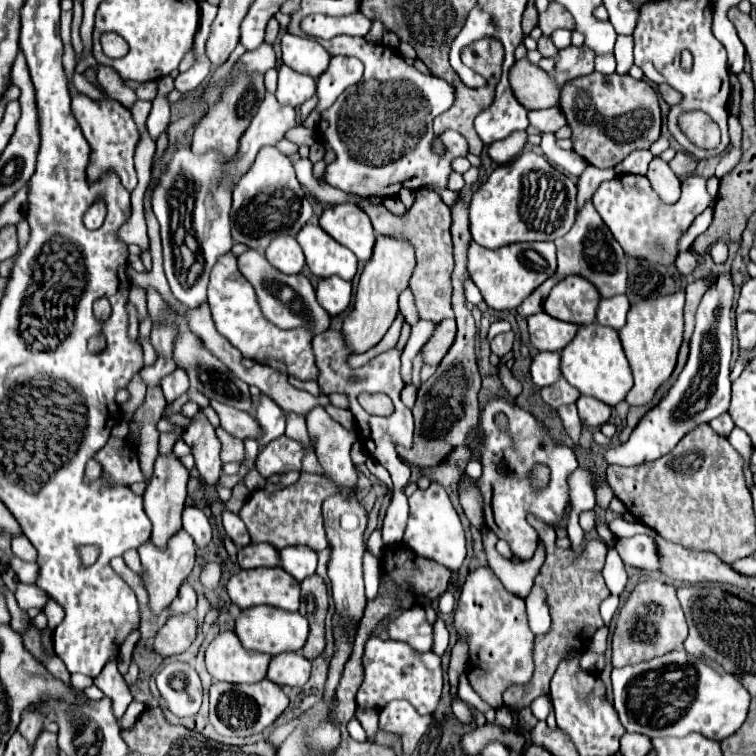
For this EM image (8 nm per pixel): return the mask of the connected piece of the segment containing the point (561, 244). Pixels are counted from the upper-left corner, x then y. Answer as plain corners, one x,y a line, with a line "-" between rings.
590,200
582,206
582,212
578,214
574,228
566,236
558,238
554,244
558,248
558,270
554,274
554,280
562,280
568,274
582,274
598,288
602,298
610,298
610,296
626,292
628,280
626,280
624,252
620,244
614,240
612,232
602,222
600,214
596,212

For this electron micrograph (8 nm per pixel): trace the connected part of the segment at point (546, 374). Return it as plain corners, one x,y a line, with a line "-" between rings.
538,352
532,358
530,376
532,376
532,382
540,388
554,384
562,376
560,374
560,356
556,352

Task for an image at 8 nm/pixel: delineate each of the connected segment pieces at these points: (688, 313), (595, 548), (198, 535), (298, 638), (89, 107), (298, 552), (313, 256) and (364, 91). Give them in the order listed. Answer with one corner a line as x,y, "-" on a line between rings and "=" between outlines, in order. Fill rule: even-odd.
696,280
692,284
688,284
686,288
686,308
684,308
684,318
686,318
686,330
684,330
684,338
690,340
692,336
692,330
694,330
694,314
696,314
696,308
700,304
700,298
704,296
708,288
708,282
706,280
=
528,514
526,518
528,518
532,528
540,528
540,538
546,544
546,562
544,562
538,578
536,578
536,584
540,584
546,590
546,594
548,594
552,626
550,626
550,630
546,634
536,636
536,644
534,644
536,670
534,670
532,680
528,684
524,684
524,686
514,686
514,688
506,690
506,694
504,694
504,704
508,708
516,708
516,710
520,710
524,706
530,706
530,702
534,698
548,694
550,680
552,680
558,664
562,662
562,658
568,652
578,652
578,654
586,652
586,646
590,644
590,638
594,636
594,632
600,626
604,626
604,622
600,618
600,612
598,612
598,606
600,606
600,602
604,598
610,596
610,592
608,592
608,588
604,584
604,578
602,578
604,558
606,558
606,552
608,552
608,548
606,548
606,544
602,540
588,540
584,544
580,560
574,560
574,566
570,566
572,560
564,558
564,562
560,562
558,560
560,554
554,548
554,542
550,542
546,538
546,530
550,528
550,524
546,524
542,518
538,518
534,514
=
186,506
182,514
182,528
194,538
198,548
206,548
212,540
212,526
206,514
196,506
=
254,606
250,610
242,610
234,628
244,648
254,652
266,652
272,656
278,656
282,652
300,652
306,644
308,630
308,620
302,614
274,606
=
76,94
72,98
72,112
84,132
84,138
90,142
92,158
88,166
88,174
98,178
104,170
116,170
122,184
132,192
136,188
136,170
134,170
134,150
138,144
138,128
128,108
120,102
110,100
108,96
100,100
92,100
86,94
=
288,546
288,548
280,550
280,558
282,558
282,568
288,574
292,574
298,582
302,582
304,578
308,578
316,572
318,556
312,548
=
306,224
298,232
298,242
306,256
306,266
318,278
340,276
344,280
352,280
356,274
356,256
332,236
328,236
320,226
=
334,36
332,40
320,40
320,44
328,50
328,54
352,54
356,56
364,66
364,78
356,86
350,86
338,100
322,112
322,120
318,124
318,136
326,140
334,152
336,160
328,164
324,180
340,188
344,192
352,192
358,196
396,196
402,188
408,188
412,192
426,188
426,186
438,186
438,188
448,188
448,176
452,174
452,160
466,156
468,154
468,142
462,134
442,134
442,142
446,146
446,154
438,156
432,152
432,120
440,114
446,112
454,104
454,88
436,76
426,76
418,72
414,66
406,64
402,54
394,48
388,48
384,44
370,44
364,38
354,38
354,36

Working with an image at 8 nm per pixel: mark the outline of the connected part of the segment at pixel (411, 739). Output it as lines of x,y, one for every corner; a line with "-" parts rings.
394,700
380,710
380,730
396,734
402,742
404,754
412,754
424,734
428,732
434,716
418,716
406,700

